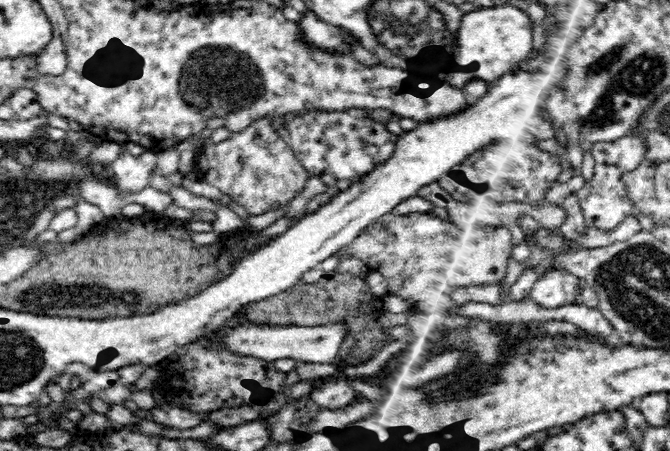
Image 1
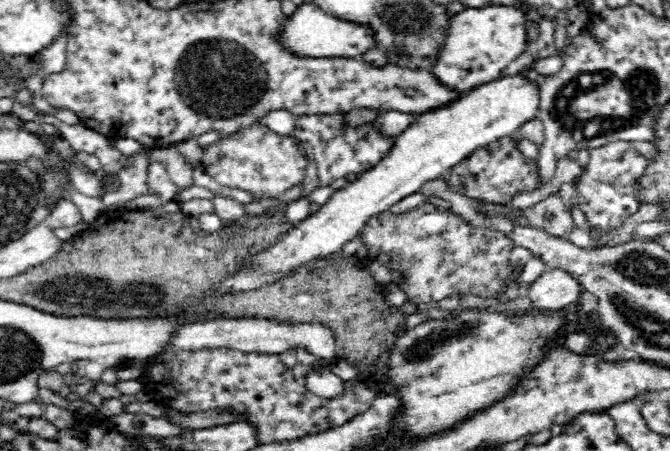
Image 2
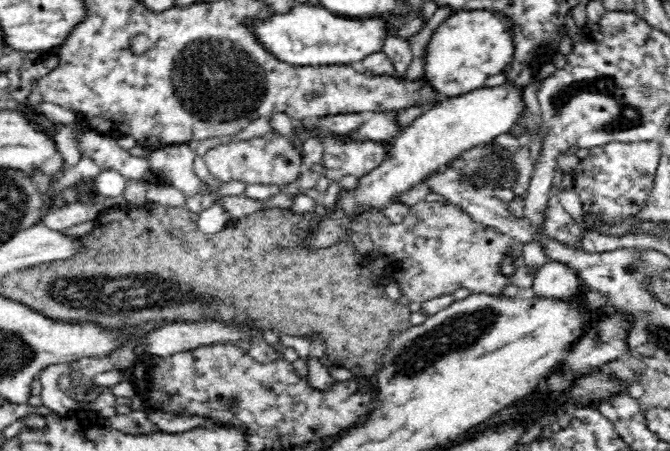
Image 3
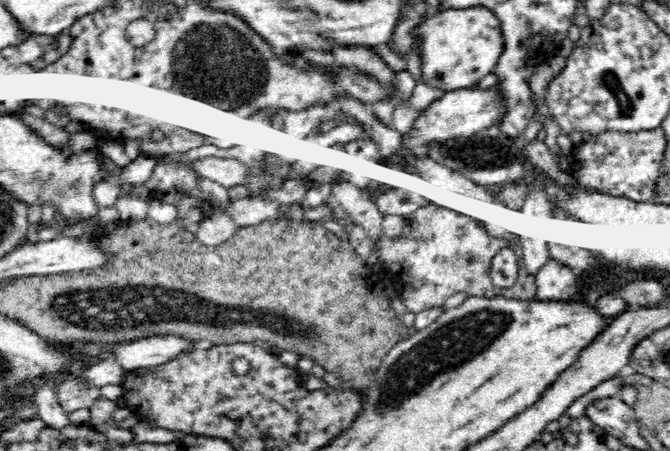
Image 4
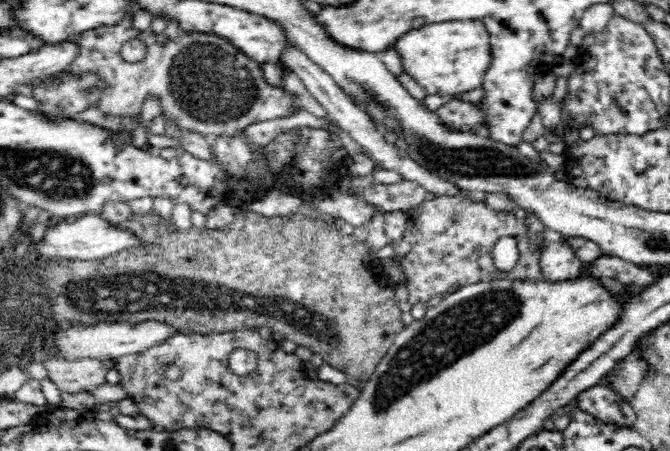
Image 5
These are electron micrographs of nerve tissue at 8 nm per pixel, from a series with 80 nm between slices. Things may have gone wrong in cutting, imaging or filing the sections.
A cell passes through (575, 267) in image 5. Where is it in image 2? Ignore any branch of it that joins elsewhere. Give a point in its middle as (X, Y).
(556, 289)

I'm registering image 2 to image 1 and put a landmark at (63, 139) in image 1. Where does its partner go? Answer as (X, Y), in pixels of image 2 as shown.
(65, 134)

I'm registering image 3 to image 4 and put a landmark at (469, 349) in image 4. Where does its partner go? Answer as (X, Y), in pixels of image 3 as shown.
(471, 338)

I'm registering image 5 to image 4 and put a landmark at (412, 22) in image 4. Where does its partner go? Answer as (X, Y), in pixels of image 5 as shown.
(410, 31)

